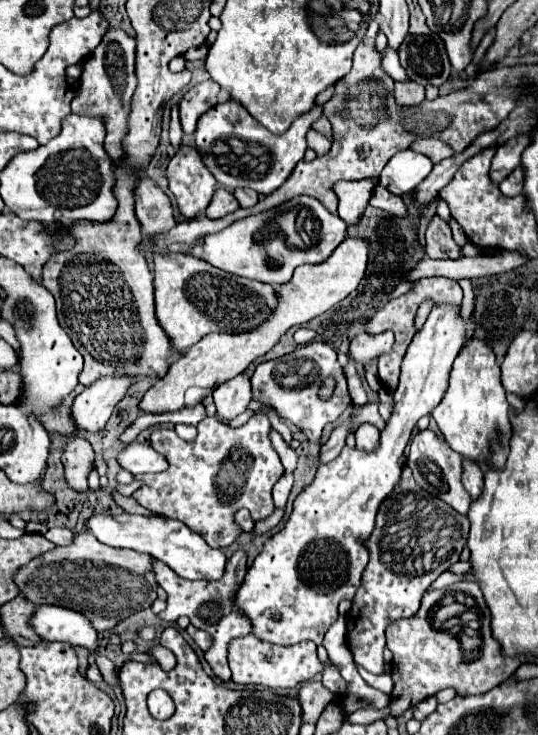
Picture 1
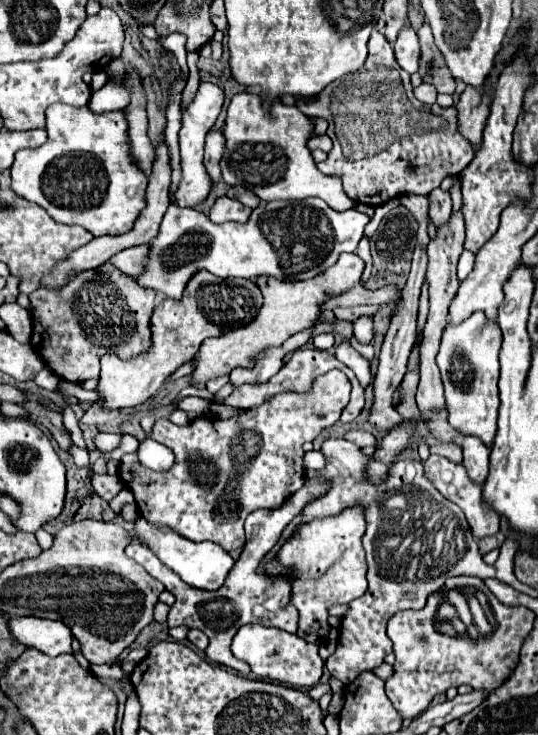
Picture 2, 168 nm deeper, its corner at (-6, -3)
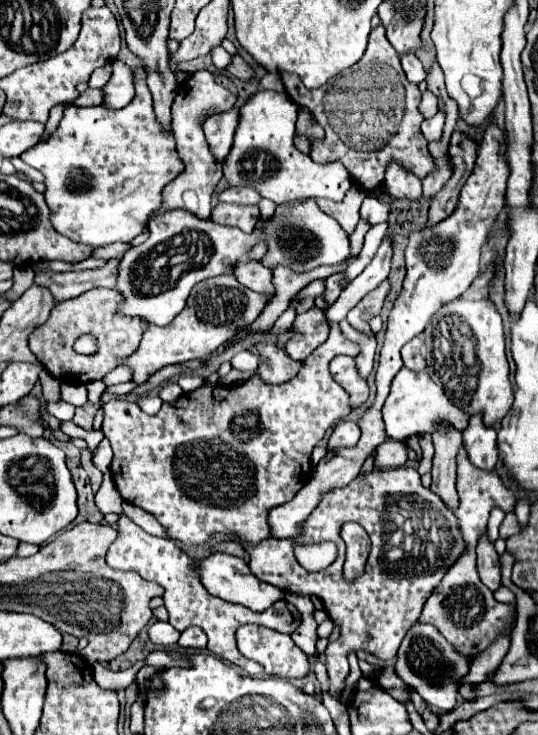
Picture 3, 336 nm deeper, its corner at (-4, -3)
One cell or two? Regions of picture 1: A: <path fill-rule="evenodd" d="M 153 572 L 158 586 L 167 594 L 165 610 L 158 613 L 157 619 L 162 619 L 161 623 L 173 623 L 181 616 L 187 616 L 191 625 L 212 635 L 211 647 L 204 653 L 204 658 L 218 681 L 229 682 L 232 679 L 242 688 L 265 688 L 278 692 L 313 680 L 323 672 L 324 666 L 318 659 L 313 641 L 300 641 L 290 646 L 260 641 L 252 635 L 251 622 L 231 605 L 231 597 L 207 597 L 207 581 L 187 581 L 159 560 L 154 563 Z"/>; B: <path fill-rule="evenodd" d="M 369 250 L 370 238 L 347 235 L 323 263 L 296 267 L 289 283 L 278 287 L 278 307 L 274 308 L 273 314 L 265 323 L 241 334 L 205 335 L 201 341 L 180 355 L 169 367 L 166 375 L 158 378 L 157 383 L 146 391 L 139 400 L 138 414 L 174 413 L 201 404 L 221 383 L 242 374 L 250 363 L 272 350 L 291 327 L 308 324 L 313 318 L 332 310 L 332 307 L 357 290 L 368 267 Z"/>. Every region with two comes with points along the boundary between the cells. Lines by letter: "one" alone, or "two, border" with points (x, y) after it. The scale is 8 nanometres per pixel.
A: two, border (251, 634), (237, 637), (229, 644), (227, 663), (232, 678)
B: one

